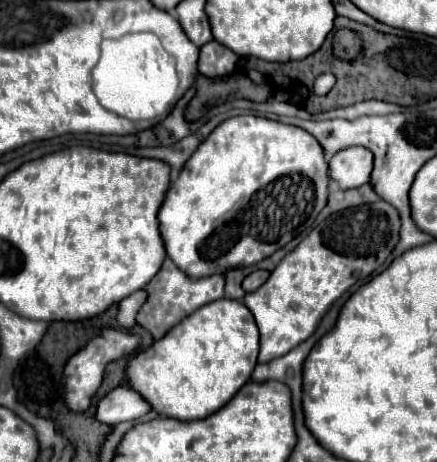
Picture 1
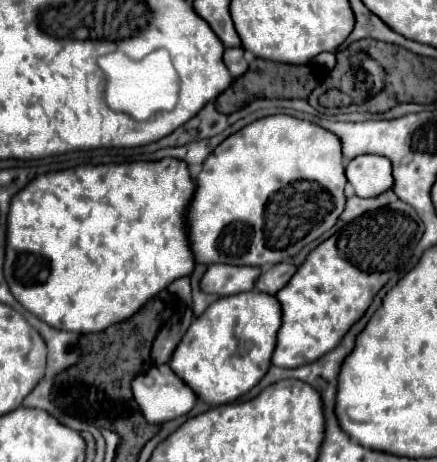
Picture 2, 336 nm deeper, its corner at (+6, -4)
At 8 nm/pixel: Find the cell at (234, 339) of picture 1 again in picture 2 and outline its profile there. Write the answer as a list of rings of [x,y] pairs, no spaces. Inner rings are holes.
[[[252,290],[222,296],[190,324],[170,358],[170,366],[196,390],[202,402],[230,404],[250,392],[268,372],[280,324],[282,308],[272,294]]]

